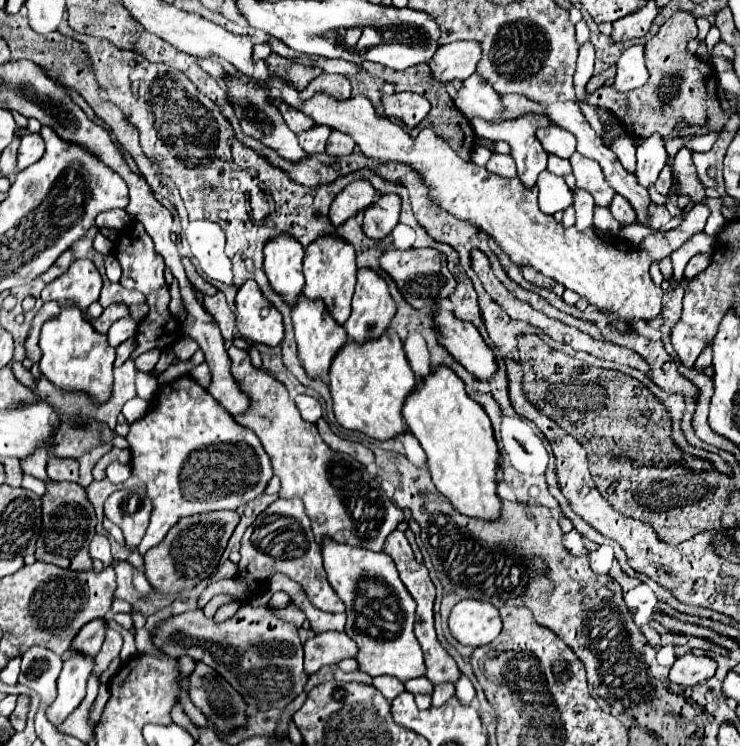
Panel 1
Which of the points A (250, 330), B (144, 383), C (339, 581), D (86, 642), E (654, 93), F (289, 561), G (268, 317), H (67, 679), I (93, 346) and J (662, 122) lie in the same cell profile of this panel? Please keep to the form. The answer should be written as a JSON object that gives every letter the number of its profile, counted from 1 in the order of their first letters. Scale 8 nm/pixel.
{"A":1,"B":2,"C":3,"D":4,"E":5,"F":6,"G":1,"H":7,"I":8,"J":5}

